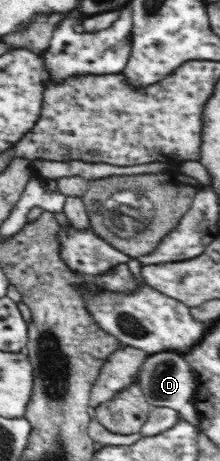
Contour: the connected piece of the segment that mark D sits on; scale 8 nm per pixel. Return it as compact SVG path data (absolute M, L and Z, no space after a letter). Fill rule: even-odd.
M161 352L150 354L140 368L138 385L152 407L170 408L176 410L186 420L194 425L198 423L197 410L192 403L196 387L196 373L186 362L184 356L175 352Z

